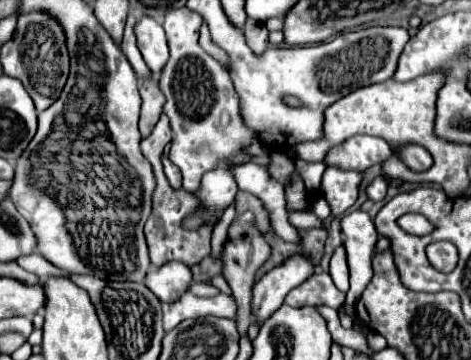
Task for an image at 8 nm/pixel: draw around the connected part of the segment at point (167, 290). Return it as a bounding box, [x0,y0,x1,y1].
[145,261,193,303]

